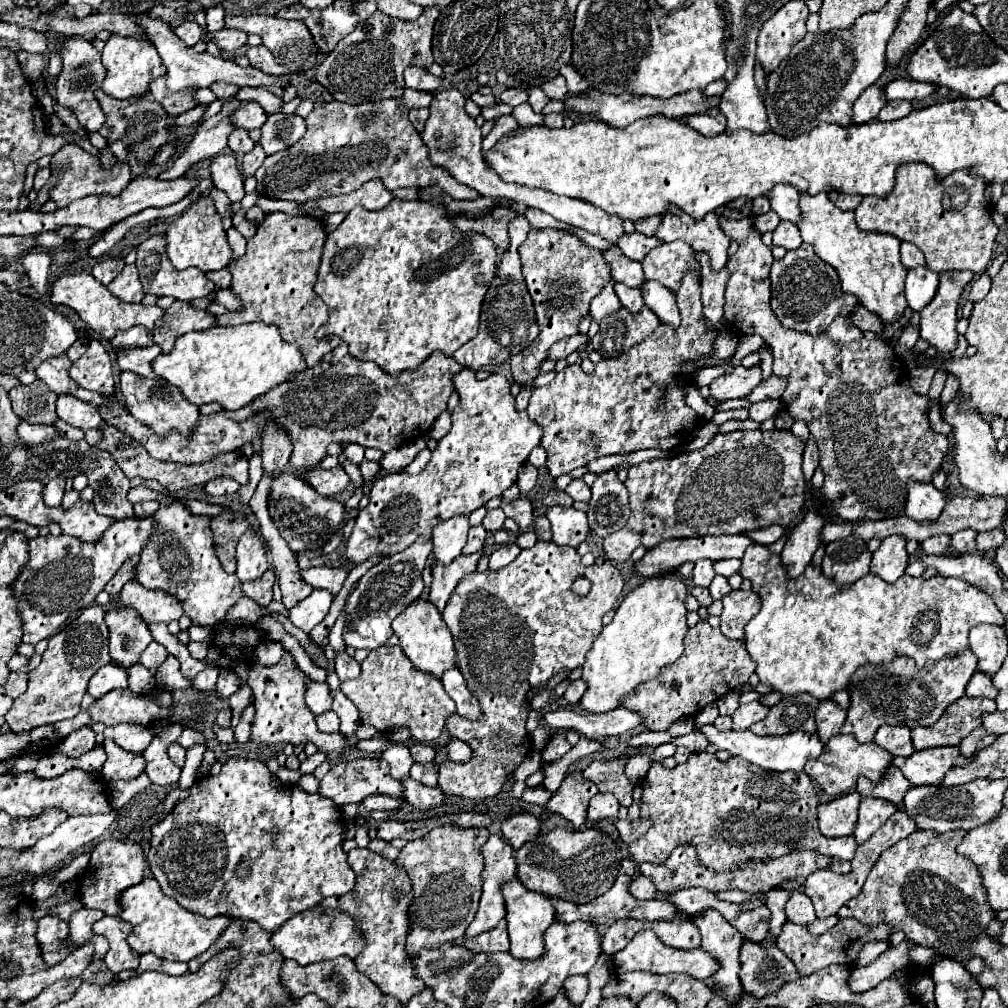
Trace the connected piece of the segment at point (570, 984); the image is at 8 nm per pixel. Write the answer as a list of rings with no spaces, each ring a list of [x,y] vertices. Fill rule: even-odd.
[[[570,976],[566,982],[564,982],[564,988],[566,988],[566,994],[568,998],[580,1006],[584,996],[586,996],[586,990],[588,990],[588,980],[586,976]]]

